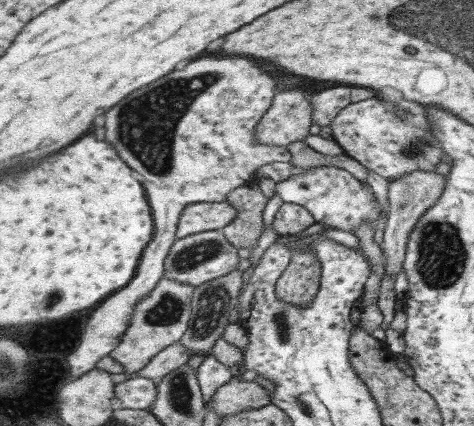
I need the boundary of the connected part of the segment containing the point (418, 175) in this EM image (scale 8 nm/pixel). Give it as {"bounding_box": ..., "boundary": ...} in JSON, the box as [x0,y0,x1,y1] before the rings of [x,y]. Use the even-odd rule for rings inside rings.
{"bounding_box":[380,171,444,281],"boundary":[[[410,171],[398,179],[388,181],[388,211],[386,211],[386,225],[384,225],[384,235],[380,245],[382,255],[384,255],[384,275],[389,276],[394,281],[397,272],[402,269],[405,249],[407,247],[408,235],[412,231],[418,217],[430,209],[432,203],[442,193],[444,187],[444,176],[435,172]]]}

